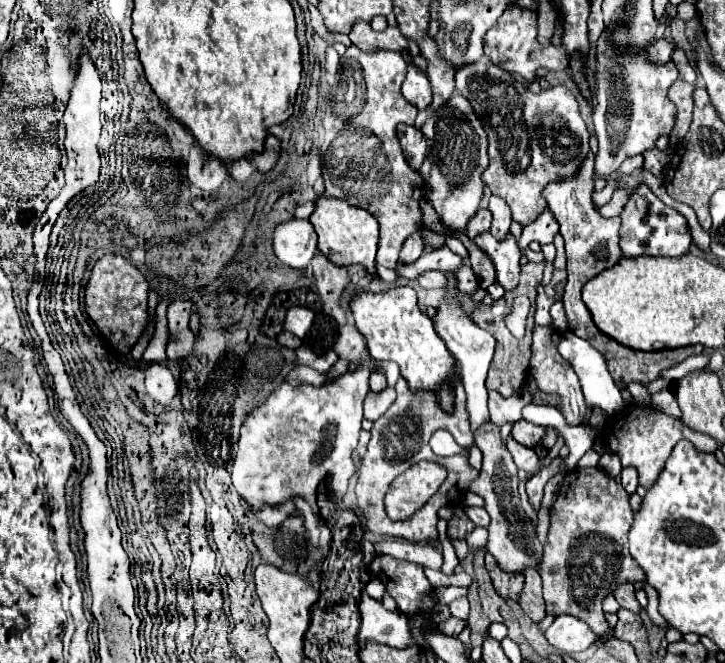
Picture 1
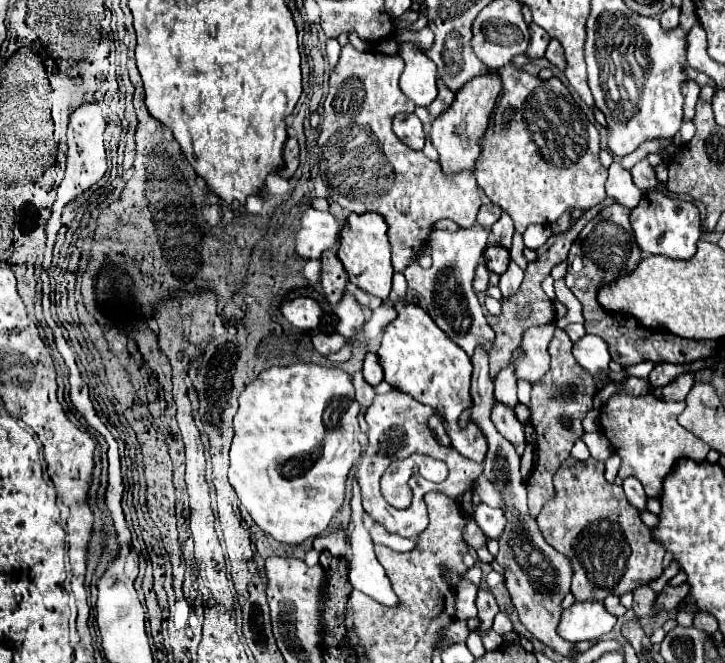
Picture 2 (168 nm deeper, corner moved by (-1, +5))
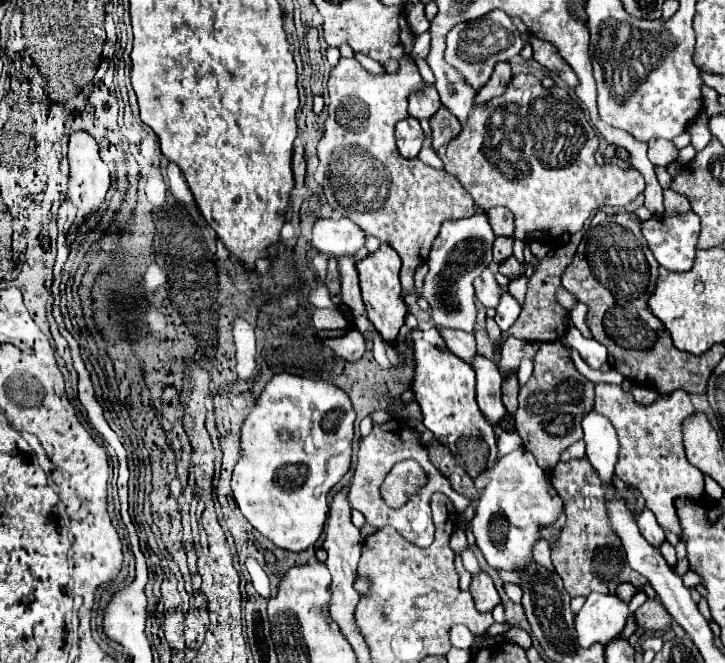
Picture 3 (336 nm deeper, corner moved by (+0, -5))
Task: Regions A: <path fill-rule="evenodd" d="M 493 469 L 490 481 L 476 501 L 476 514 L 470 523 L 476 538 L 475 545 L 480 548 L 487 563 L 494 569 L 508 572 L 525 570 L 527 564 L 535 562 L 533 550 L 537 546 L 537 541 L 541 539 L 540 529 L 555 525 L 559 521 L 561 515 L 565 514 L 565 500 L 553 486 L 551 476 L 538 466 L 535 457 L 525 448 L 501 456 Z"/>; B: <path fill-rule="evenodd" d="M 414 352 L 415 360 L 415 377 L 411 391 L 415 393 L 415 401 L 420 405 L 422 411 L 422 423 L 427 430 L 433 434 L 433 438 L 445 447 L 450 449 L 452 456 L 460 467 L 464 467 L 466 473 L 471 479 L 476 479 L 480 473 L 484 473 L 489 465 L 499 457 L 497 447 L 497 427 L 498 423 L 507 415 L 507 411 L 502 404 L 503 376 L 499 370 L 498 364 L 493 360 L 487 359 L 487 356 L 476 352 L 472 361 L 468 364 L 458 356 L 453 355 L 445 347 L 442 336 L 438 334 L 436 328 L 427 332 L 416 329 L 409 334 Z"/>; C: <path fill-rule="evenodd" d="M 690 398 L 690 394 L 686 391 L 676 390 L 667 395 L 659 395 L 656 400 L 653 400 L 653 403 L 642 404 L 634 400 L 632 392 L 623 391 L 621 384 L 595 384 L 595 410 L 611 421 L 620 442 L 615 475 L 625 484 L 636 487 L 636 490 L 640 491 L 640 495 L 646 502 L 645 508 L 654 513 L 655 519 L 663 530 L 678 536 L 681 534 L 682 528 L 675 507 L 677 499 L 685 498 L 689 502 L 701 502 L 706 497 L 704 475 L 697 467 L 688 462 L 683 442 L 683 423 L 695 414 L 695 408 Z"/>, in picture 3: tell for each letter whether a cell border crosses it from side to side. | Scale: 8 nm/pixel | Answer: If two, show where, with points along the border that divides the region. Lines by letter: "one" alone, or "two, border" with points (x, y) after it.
A: one
B: two, border (470, 364), (474, 371), (475, 400), (477, 405), (484, 416), (496, 427)
C: one

